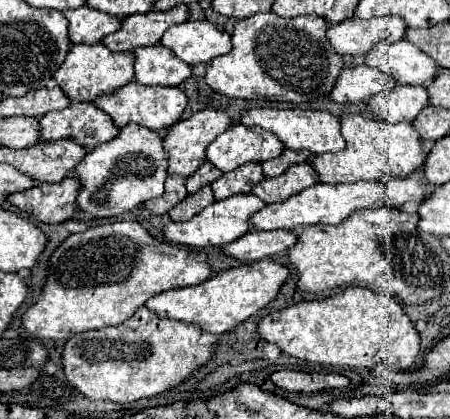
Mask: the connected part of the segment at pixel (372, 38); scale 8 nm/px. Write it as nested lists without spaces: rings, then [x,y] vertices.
[[[373,17],[369,21],[363,19],[347,19],[327,29],[327,41],[335,47],[339,55],[365,55],[377,41],[399,41],[405,35],[405,21],[401,17]]]

